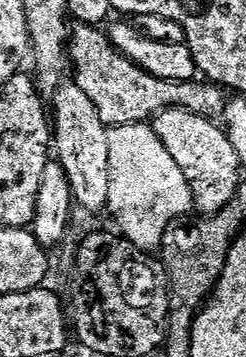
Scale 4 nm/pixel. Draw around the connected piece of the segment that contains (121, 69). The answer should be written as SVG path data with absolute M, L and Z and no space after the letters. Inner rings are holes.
M91 24L73 27L67 55L71 67L76 67L78 92L90 100L104 125L143 124L169 108L179 108L205 118L216 118L223 113L226 96L217 85L196 80L166 82L162 78L154 78L154 74L126 59L100 31L99 27Z

